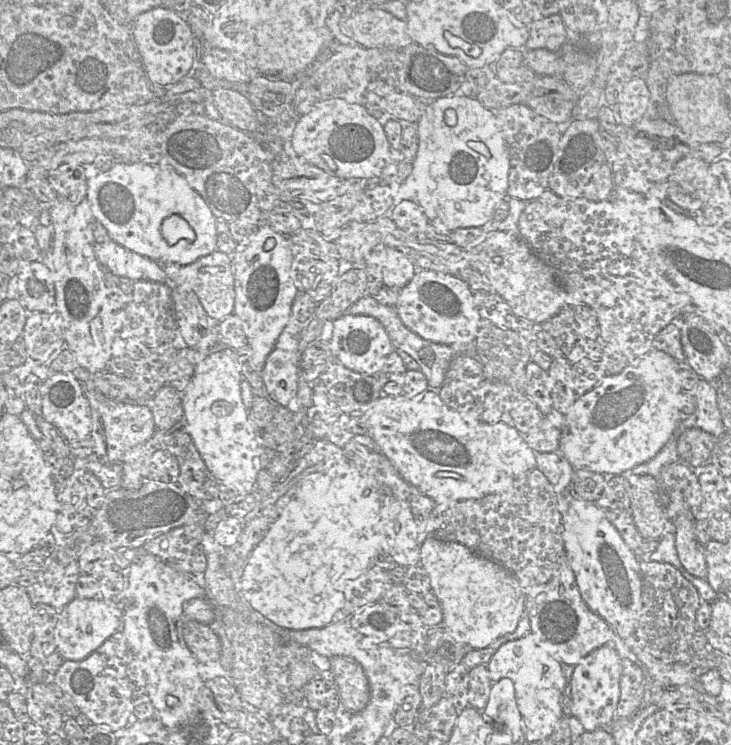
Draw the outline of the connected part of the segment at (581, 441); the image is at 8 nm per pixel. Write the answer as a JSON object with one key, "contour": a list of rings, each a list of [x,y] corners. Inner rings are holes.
{"contour":[[[652,349],[636,365],[628,364],[626,368],[615,375],[606,375],[602,381],[592,390],[579,397],[569,412],[564,415],[564,425],[561,429],[559,451],[569,461],[574,470],[583,469],[603,474],[607,477],[628,474],[635,466],[652,459],[668,442],[681,421],[681,387],[680,387],[680,364],[667,353]]]}

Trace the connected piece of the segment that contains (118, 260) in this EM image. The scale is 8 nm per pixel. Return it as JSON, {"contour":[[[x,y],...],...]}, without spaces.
{"contour":[[[109,237],[105,243],[94,241],[94,252],[100,264],[113,275],[132,280],[166,282],[163,264],[133,253]]]}

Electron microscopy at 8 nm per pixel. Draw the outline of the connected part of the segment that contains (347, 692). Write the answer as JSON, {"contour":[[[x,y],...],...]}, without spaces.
{"contour":[[[346,656],[330,657],[329,664],[336,678],[341,704],[351,712],[362,711],[370,699],[369,683],[362,666]]]}

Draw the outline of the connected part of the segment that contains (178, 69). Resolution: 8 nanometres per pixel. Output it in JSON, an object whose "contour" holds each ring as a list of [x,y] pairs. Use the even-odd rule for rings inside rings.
{"contour":[[[153,8],[137,19],[133,37],[134,46],[151,82],[171,85],[189,75],[194,51],[193,34],[181,17],[166,8]]]}

